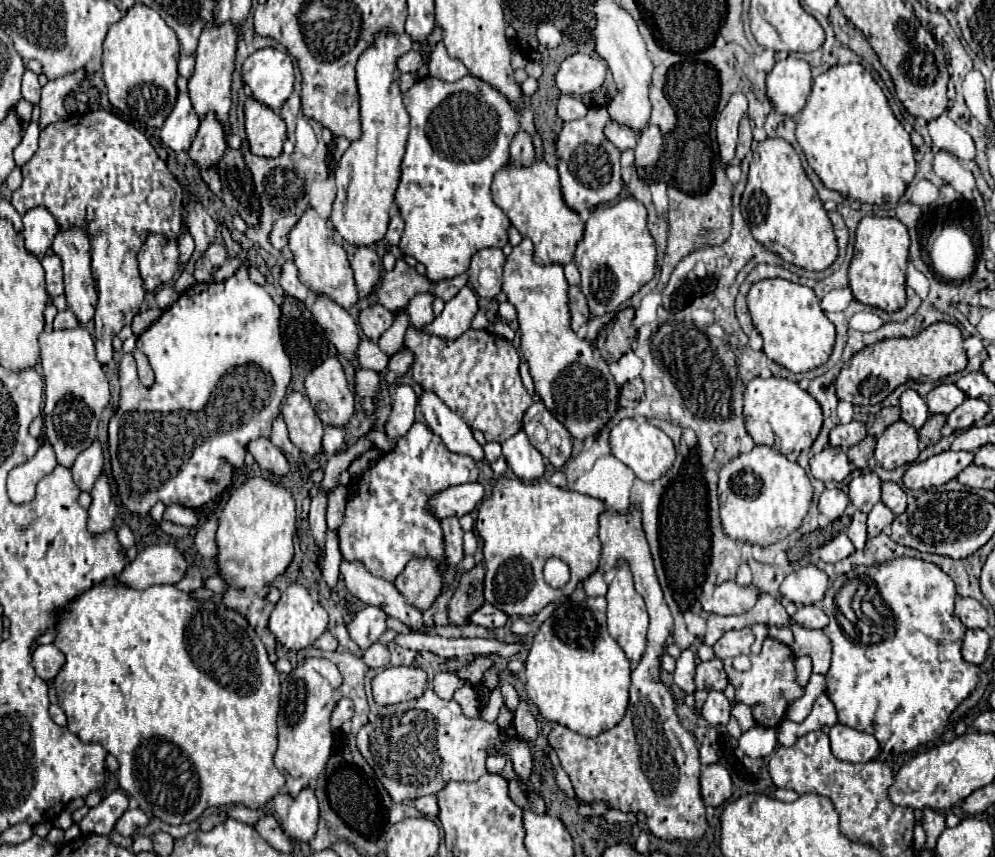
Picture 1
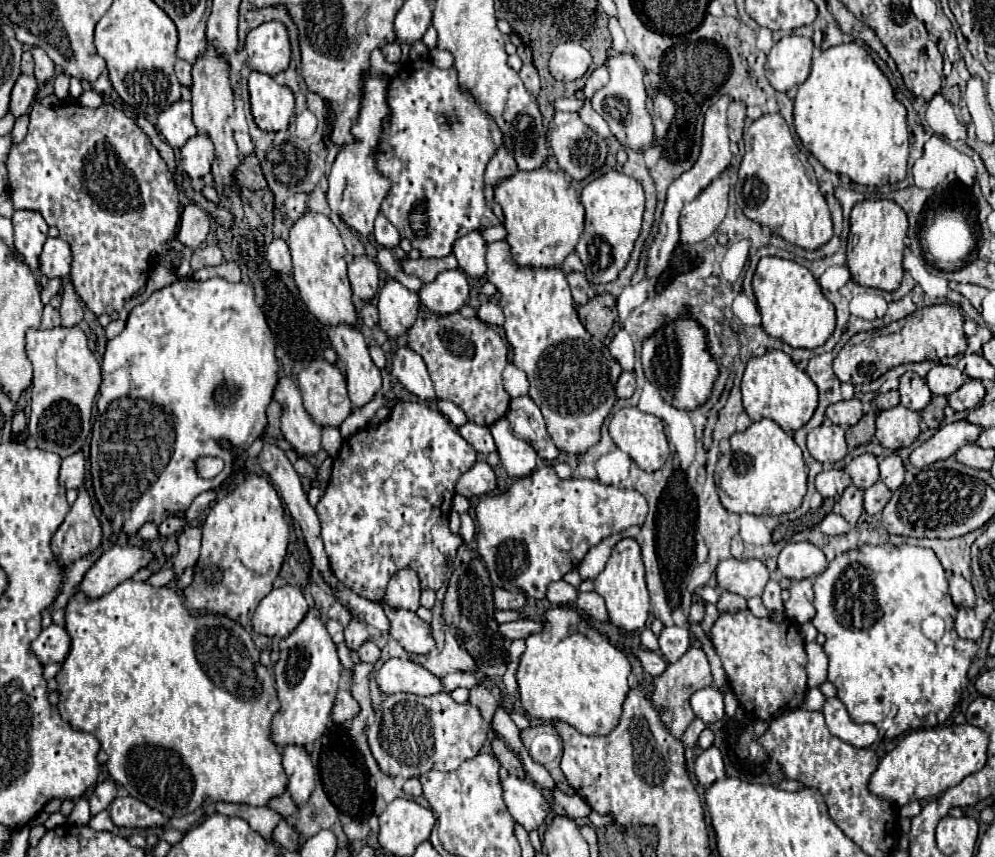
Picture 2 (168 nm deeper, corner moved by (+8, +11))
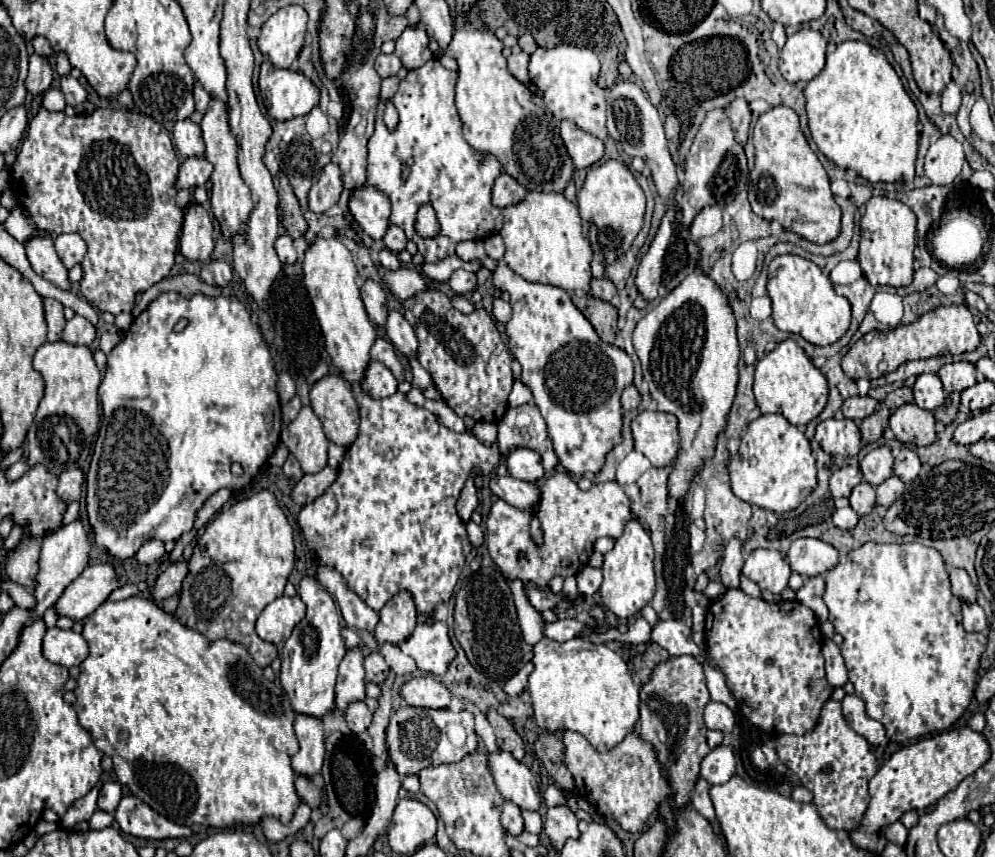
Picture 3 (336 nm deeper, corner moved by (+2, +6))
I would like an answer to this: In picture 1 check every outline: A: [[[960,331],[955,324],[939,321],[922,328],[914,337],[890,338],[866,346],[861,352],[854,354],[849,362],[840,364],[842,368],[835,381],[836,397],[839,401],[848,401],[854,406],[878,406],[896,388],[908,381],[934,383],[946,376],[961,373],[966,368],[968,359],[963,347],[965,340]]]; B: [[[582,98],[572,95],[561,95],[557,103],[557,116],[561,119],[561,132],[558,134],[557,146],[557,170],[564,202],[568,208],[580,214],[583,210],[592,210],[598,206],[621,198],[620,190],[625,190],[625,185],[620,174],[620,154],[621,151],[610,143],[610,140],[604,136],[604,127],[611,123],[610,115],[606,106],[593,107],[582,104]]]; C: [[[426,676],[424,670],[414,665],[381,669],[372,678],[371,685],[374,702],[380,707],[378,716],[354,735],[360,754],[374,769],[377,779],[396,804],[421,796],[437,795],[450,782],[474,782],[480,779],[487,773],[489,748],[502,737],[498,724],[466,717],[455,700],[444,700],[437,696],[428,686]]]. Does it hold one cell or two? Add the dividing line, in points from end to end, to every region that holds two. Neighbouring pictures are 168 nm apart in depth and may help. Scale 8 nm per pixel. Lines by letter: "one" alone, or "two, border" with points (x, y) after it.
A: one
B: two, border (589, 106), (582, 117), (562, 123)
C: two, border (428, 686), (416, 698), (380, 707)

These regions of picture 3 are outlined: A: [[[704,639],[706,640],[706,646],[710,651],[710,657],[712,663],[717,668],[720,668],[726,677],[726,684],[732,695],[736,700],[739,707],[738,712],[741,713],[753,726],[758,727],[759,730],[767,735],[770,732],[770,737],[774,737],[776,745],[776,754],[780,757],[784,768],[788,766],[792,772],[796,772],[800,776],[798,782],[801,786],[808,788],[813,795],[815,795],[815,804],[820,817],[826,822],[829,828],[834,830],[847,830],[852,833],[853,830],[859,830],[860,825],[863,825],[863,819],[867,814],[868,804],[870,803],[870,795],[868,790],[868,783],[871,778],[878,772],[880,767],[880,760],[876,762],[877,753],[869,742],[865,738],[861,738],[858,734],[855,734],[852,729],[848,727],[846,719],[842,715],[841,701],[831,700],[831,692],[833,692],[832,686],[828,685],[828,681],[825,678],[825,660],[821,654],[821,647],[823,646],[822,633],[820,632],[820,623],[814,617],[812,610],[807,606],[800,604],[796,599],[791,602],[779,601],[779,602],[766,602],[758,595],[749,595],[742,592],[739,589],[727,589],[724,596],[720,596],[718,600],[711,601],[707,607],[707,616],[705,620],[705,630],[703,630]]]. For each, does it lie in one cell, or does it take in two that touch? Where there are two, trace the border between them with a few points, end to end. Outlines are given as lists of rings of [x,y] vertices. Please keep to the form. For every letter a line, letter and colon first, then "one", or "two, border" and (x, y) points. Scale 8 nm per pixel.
A: two, border (829, 698), (820, 708), (815, 723), (810, 729), (800, 734), (779, 733), (773, 736)

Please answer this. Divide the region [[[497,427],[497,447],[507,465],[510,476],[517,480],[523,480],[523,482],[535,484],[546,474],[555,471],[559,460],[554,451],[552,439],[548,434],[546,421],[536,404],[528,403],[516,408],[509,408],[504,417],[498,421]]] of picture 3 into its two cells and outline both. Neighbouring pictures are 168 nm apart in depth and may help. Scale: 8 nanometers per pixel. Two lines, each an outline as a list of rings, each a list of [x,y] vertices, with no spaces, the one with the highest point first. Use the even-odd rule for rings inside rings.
[[[528,403],[509,408],[504,417],[498,421],[497,427],[497,447],[502,457],[510,453],[512,448],[531,448],[540,454],[546,474],[555,471],[559,460],[548,434],[546,421],[536,404]]]
[[[512,448],[503,457],[510,476],[523,482],[535,484],[546,475],[540,454],[531,448]]]

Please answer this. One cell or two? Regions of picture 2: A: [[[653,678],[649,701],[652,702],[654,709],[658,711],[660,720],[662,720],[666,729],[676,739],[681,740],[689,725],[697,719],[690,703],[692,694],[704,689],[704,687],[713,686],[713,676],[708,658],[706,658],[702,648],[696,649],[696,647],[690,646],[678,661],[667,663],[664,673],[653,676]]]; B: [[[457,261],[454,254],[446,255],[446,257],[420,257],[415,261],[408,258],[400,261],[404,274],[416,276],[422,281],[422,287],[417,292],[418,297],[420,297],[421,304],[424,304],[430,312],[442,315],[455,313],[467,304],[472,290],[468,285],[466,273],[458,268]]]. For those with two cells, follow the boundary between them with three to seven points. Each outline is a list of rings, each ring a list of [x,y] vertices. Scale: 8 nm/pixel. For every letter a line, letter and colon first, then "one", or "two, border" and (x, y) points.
A: one
B: two, border (458, 268), (442, 270), (430, 282), (423, 284)

